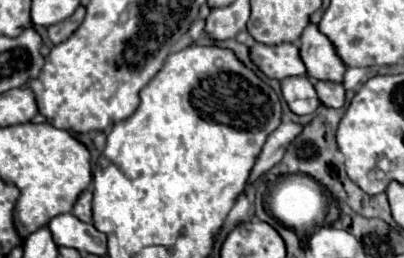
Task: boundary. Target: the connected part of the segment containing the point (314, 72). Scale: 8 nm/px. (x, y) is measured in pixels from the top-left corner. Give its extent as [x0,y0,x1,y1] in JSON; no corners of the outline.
[298,24,346,82]

